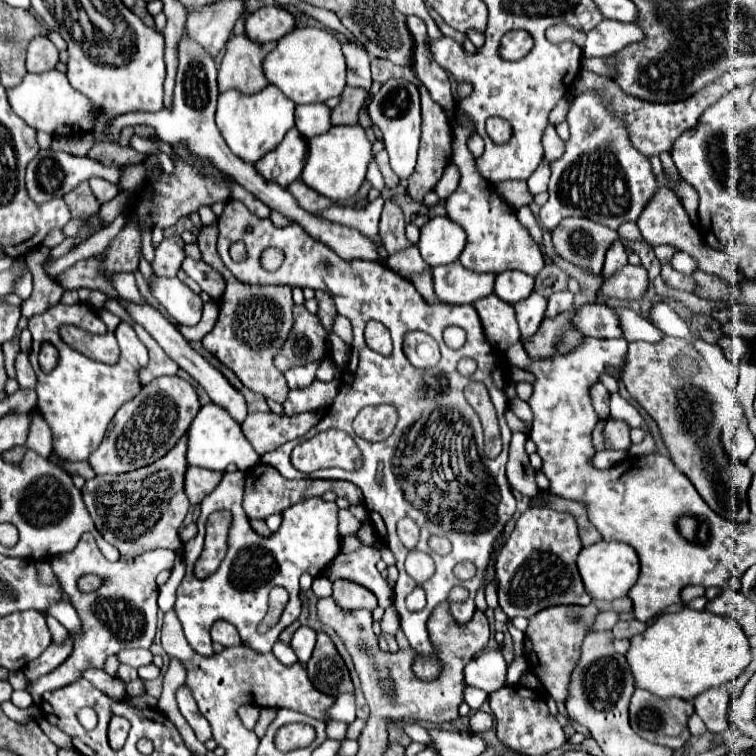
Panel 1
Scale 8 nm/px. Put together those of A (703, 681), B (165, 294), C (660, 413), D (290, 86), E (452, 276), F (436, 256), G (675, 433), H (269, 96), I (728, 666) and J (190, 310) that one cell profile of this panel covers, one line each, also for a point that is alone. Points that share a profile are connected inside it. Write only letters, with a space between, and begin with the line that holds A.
A I
B J
C G
D
E
F
H

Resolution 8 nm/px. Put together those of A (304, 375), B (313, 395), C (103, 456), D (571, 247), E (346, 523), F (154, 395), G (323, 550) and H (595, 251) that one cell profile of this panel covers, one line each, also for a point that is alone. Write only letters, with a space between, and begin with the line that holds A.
A
B
C F
D H
E
G

